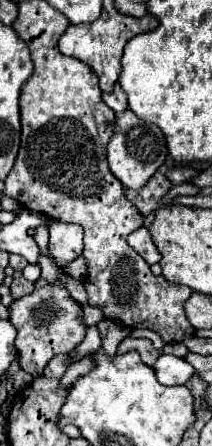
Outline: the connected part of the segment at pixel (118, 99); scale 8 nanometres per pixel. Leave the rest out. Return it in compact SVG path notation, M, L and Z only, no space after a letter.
M119 83L115 85L113 93L103 93L103 101L105 101L113 111L117 111L117 113L123 113L123 111L127 109L127 97L125 97L125 93L123 93L123 89L121 89Z

